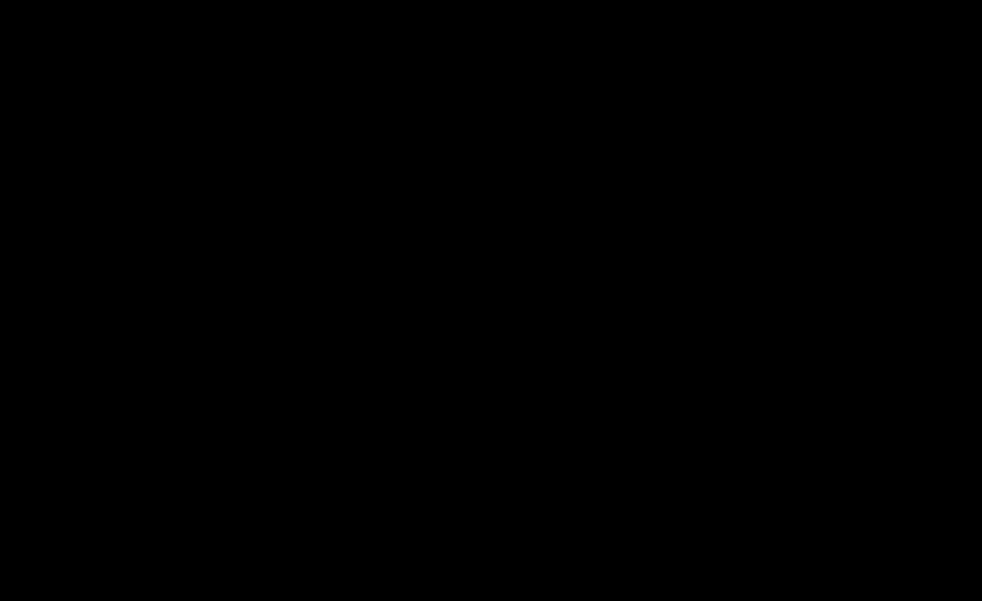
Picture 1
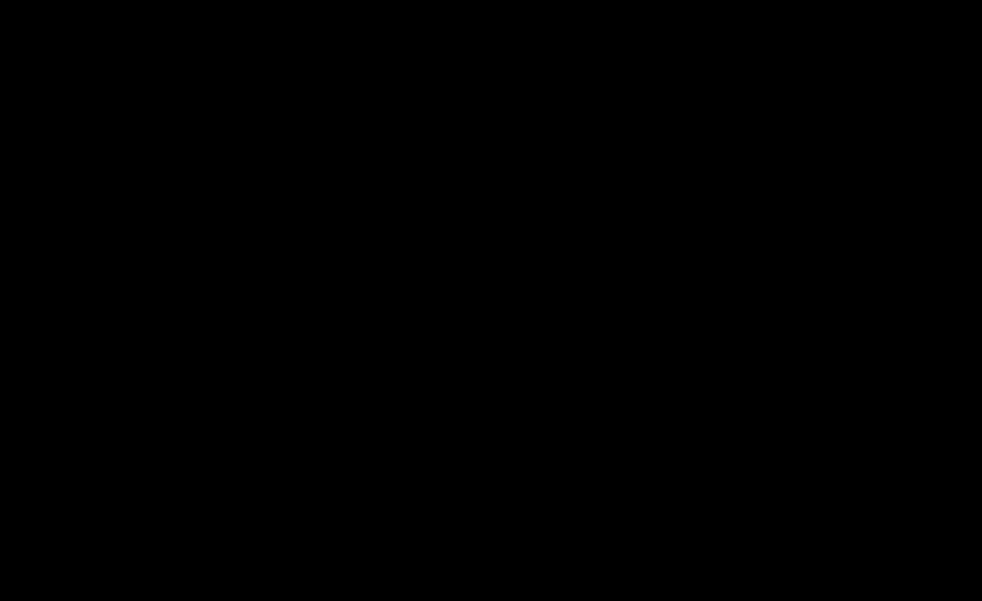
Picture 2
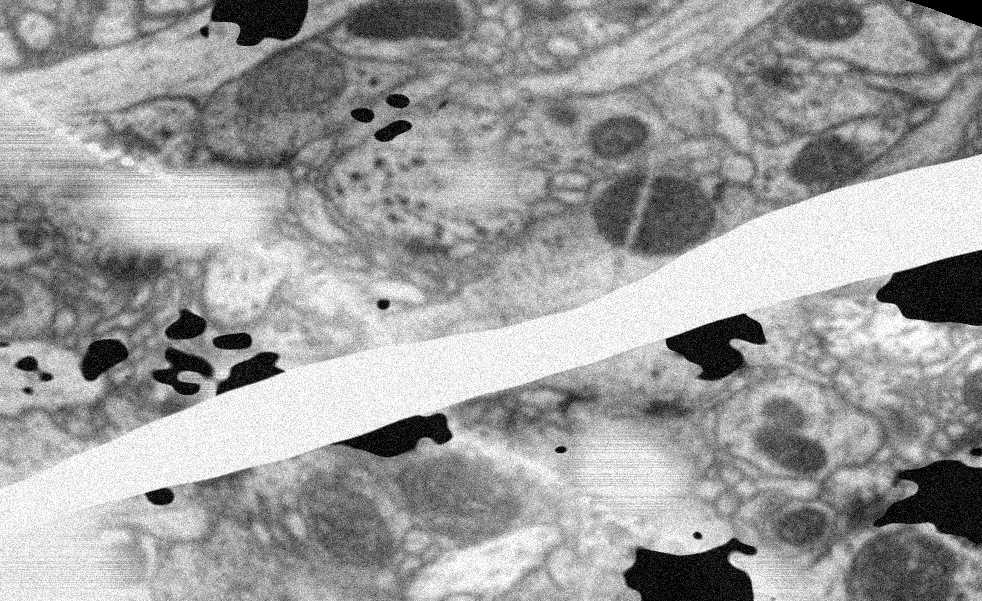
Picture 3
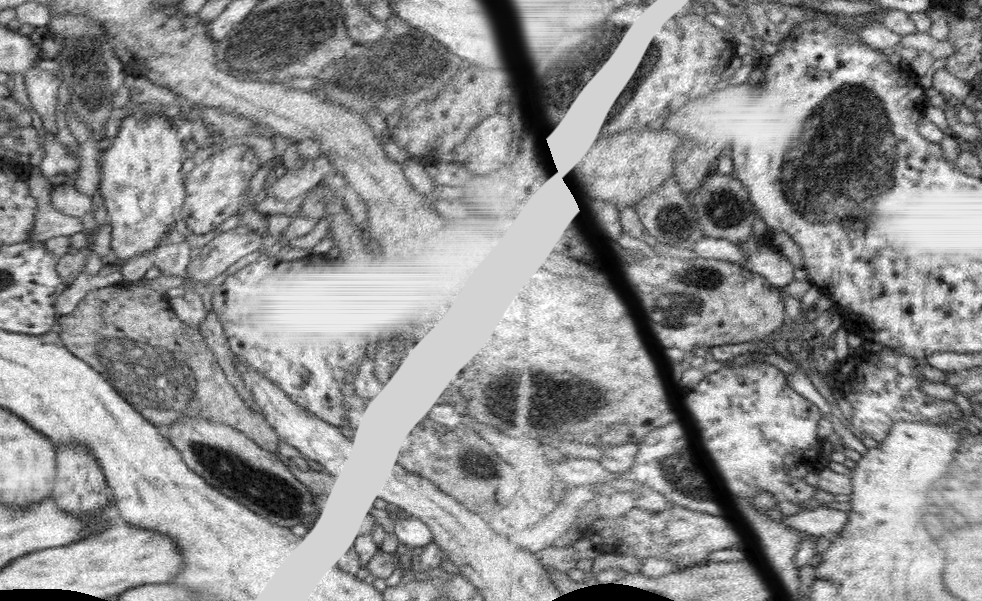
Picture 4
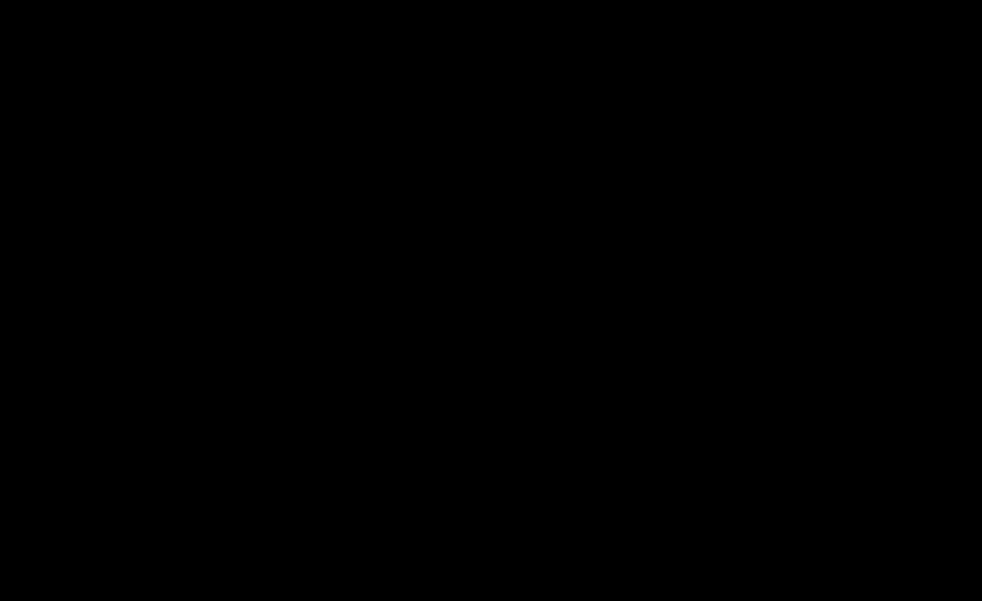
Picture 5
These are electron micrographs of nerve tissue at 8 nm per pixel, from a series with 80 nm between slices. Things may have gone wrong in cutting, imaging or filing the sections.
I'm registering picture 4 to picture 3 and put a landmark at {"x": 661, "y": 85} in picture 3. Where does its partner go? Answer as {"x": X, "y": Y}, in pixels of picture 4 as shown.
{"x": 498, "y": 523}

